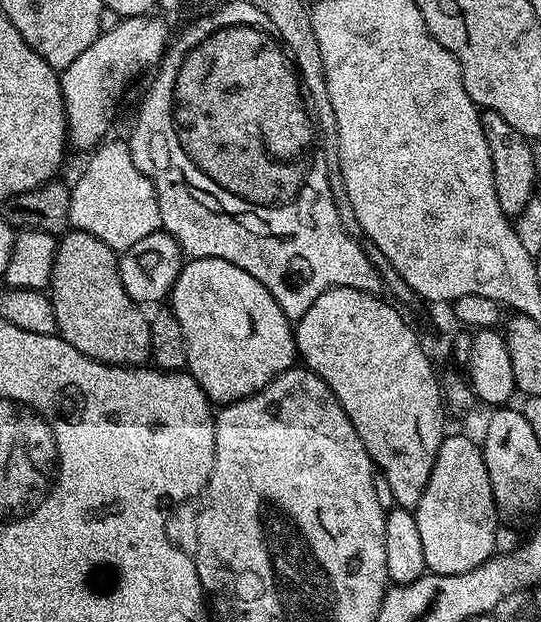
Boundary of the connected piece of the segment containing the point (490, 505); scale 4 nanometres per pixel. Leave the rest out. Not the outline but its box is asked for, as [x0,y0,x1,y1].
[413,432,500,576]

